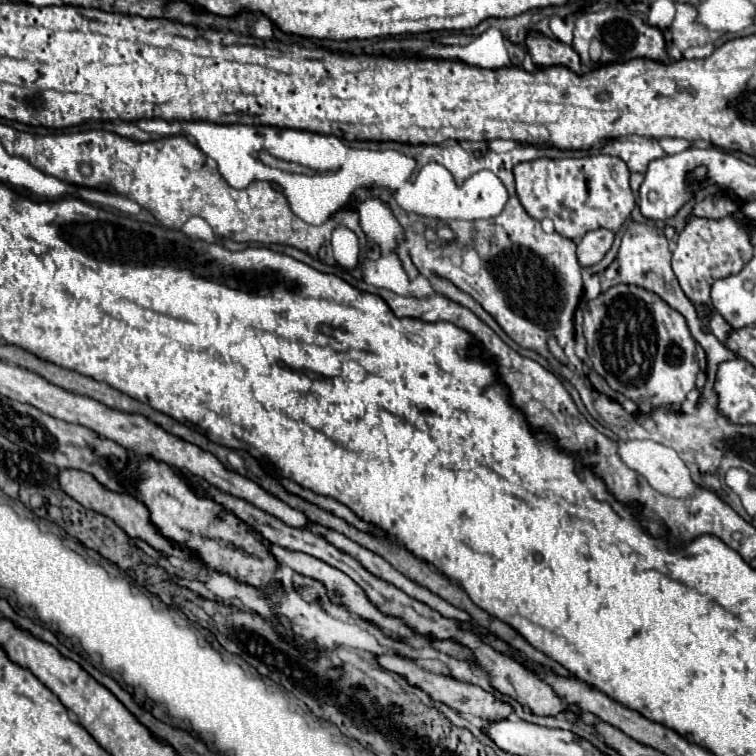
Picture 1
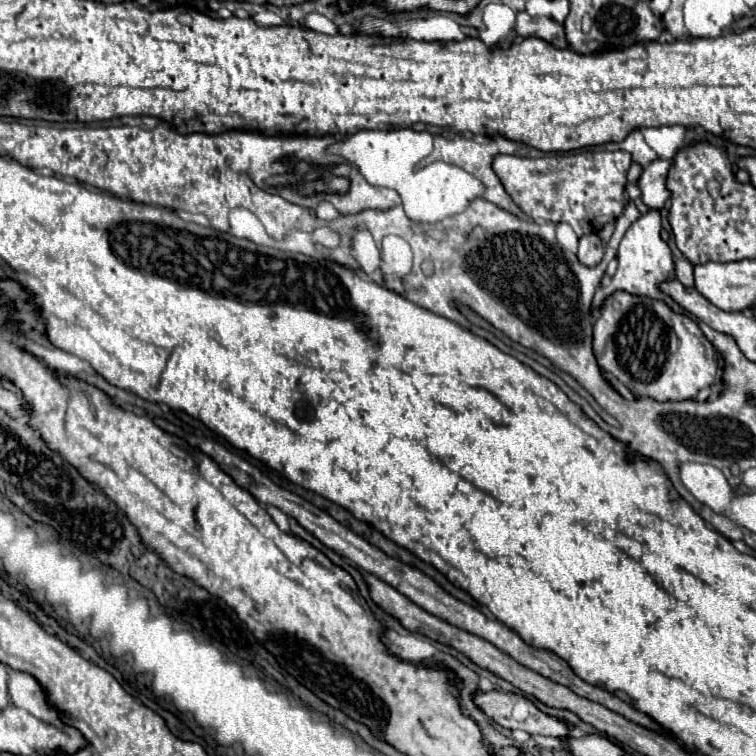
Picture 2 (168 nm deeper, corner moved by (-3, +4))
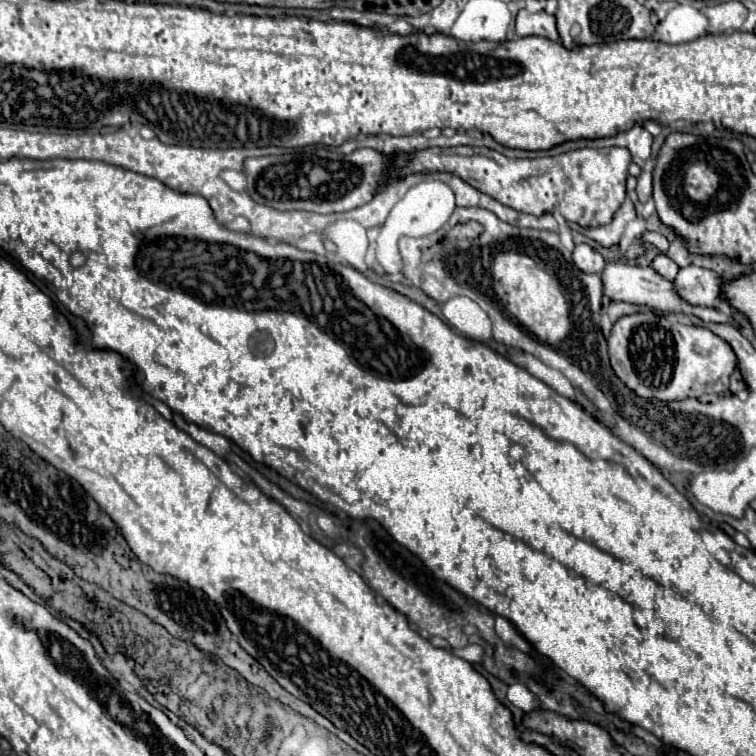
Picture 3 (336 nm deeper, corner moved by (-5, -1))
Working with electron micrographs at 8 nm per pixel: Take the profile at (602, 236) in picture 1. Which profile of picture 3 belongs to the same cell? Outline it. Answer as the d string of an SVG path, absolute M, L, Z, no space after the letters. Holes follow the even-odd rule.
M577 245L573 251L573 263L583 271L583 273L601 273L605 267L605 259L603 255L593 249L591 245Z

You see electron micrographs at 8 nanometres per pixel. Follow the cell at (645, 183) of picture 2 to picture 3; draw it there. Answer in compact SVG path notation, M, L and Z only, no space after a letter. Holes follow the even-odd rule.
M641 171L641 175L637 177L637 195L641 203L651 199L651 173L649 171Z

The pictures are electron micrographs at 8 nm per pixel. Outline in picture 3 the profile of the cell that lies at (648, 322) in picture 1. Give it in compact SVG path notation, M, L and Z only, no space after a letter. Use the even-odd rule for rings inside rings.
M633 313L621 317L613 325L613 333L609 337L609 357L611 367L617 377L639 397L643 399L661 399L661 401L681 401L687 397L701 397L701 395L723 395L729 389L729 379L737 369L737 357L727 341L717 337L715 333L705 327L685 327L675 325L663 315L643 315Z

